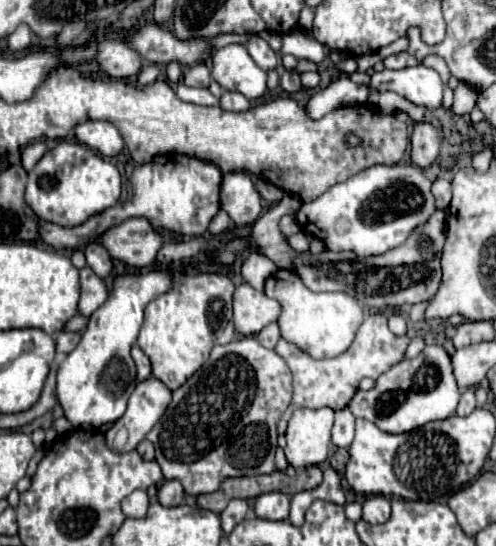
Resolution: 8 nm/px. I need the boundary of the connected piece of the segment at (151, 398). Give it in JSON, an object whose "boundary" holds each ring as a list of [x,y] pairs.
{"boundary":[[[156,378],[138,382],[136,390],[132,392],[132,396],[128,400],[126,414],[118,422],[114,422],[112,428],[104,434],[106,446],[112,448],[118,430],[124,428],[128,432],[128,440],[120,452],[134,450],[146,438],[146,434],[154,428],[154,424],[162,418],[162,414],[166,412],[170,398],[172,398],[170,394],[172,392]]]}

